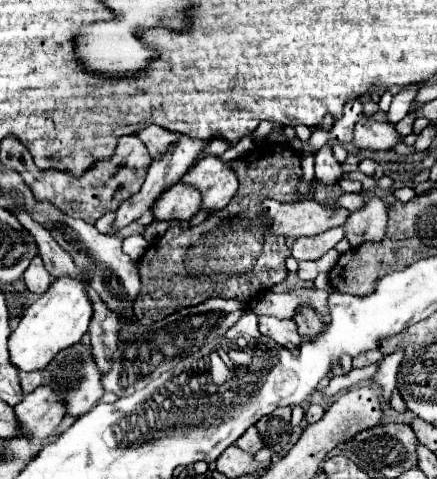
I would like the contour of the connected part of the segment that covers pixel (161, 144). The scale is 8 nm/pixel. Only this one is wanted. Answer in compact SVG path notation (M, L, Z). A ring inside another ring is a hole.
M150 125L150 127L144 127L142 131L136 133L136 137L148 147L148 153L150 157L160 157L172 143L176 143L178 135L172 133L172 131L166 131L162 127L156 127L156 125Z

